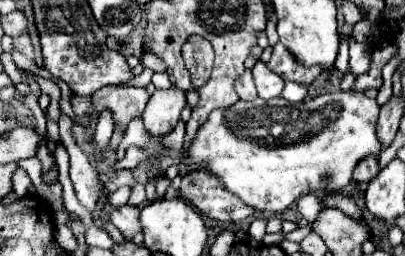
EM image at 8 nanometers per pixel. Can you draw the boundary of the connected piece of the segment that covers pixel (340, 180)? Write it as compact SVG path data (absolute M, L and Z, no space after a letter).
M328 92L308 102L290 104L284 98L256 98L252 102L238 100L230 108L214 110L208 122L198 130L194 144L182 152L182 164L198 166L206 164L208 172L214 172L224 186L234 192L242 202L260 210L280 214L296 198L312 190L342 190L352 180L354 166L368 154L380 154L382 146L376 138L376 120L380 106L376 100L364 96L364 92Z

